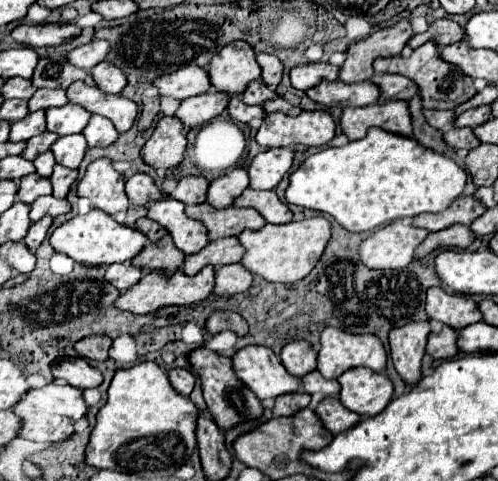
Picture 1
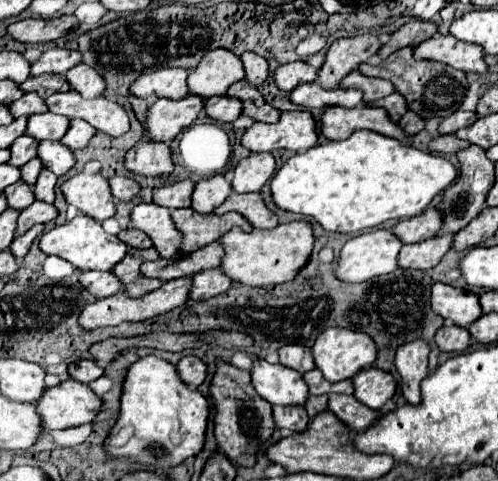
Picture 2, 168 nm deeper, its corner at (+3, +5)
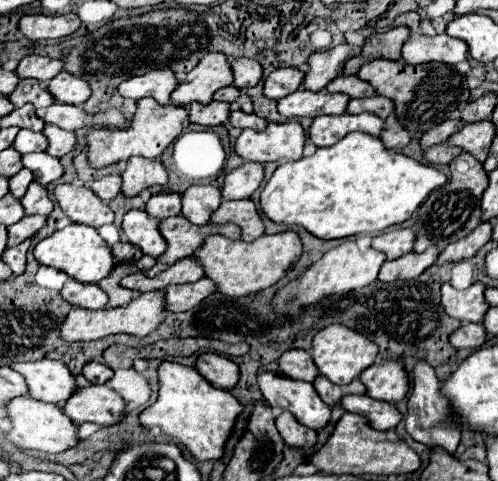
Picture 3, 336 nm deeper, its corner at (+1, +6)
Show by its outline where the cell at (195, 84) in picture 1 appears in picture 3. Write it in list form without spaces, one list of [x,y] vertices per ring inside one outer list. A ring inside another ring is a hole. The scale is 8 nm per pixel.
[[[150,70],[144,76],[128,78],[118,86],[118,92],[124,98],[140,100],[144,96],[152,96],[160,104],[170,104],[170,94],[178,86],[178,78],[172,70]]]

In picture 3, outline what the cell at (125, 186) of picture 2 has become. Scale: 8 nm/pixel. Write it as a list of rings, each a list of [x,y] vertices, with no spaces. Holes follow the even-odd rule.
[[[112,174],[112,176],[104,176],[100,180],[88,182],[88,188],[92,188],[104,202],[108,202],[120,194],[120,184],[122,184],[122,178],[118,174]]]

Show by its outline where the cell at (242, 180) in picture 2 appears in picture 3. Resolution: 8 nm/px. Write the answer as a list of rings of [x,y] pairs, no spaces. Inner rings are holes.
[[[244,162],[242,166],[228,172],[222,186],[222,198],[224,200],[250,198],[252,192],[262,184],[262,180],[264,180],[264,166],[260,162]]]

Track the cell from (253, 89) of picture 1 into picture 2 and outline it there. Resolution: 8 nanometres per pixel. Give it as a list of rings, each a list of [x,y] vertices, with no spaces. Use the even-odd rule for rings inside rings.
[[[238,81],[234,85],[230,85],[228,89],[228,97],[236,97],[240,101],[254,101],[254,105],[264,105],[264,99],[260,95],[260,91],[256,87],[246,85],[246,81]]]

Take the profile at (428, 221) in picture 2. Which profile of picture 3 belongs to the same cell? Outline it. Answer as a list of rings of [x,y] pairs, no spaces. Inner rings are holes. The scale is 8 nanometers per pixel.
[[[398,228],[384,232],[372,240],[372,248],[382,250],[388,260],[400,258],[402,254],[408,254],[416,242],[416,230],[414,228]]]

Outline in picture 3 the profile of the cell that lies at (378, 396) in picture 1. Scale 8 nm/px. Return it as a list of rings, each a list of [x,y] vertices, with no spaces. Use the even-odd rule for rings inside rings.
[[[400,362],[372,364],[360,374],[360,382],[366,386],[366,394],[370,398],[392,404],[400,402],[410,388],[408,374],[404,372],[404,366]]]

